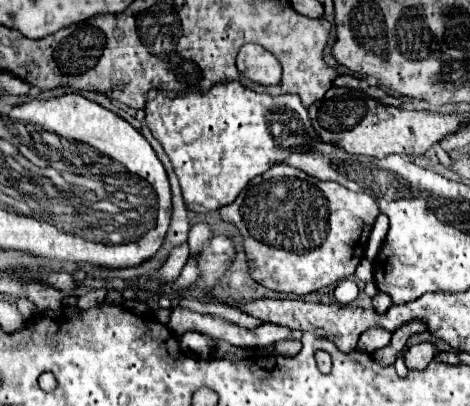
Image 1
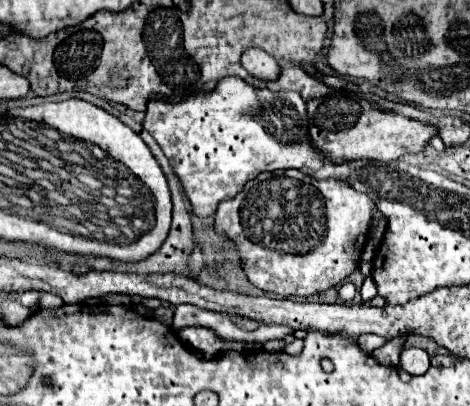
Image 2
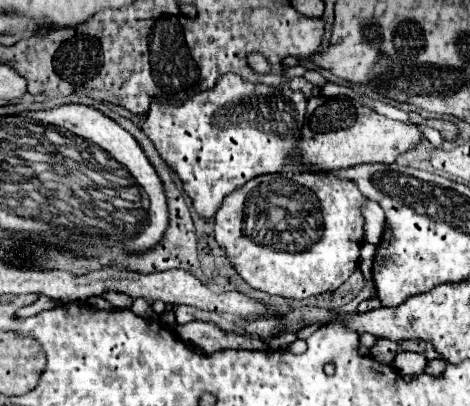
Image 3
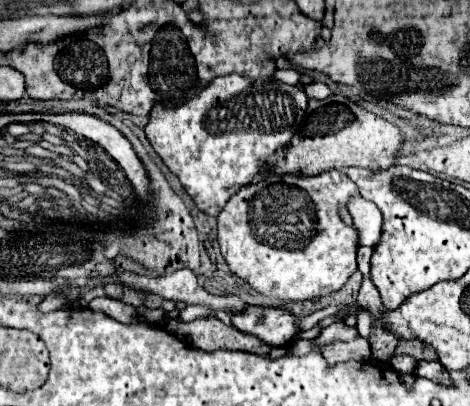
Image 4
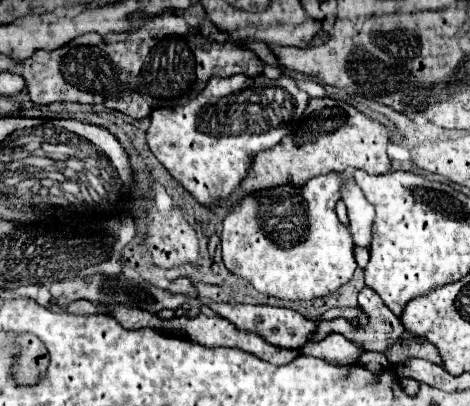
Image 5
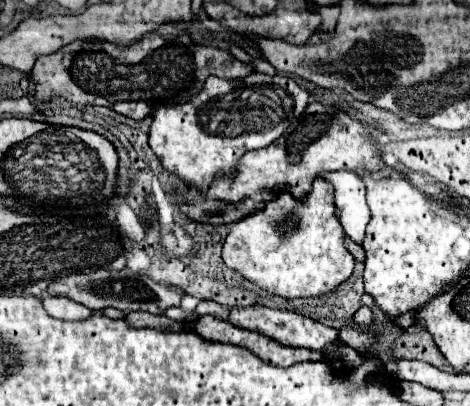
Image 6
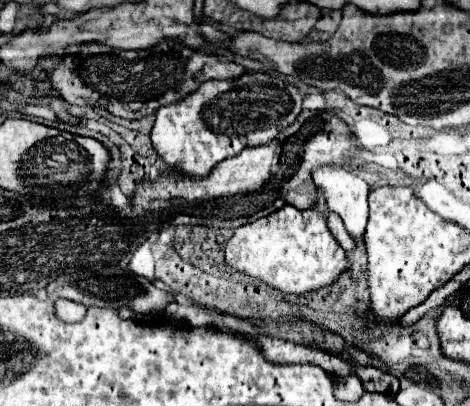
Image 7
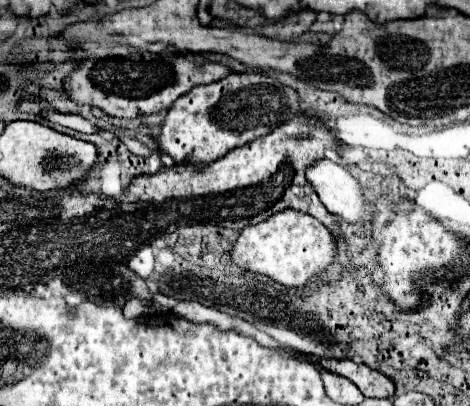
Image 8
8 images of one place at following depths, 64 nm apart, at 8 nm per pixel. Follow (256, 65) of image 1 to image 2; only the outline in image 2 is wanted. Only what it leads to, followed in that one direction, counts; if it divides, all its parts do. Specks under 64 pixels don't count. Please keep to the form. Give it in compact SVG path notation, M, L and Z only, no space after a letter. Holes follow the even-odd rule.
M248 48L242 56L242 64L250 74L254 74L256 78L262 78L262 80L276 80L276 76L280 74L276 60L272 60L272 56L268 56L260 48Z

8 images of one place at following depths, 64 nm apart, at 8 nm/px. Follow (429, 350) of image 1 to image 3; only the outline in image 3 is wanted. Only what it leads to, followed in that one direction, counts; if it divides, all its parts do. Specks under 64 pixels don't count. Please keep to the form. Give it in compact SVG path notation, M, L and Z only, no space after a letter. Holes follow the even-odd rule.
M398 352L396 358L392 360L392 366L400 372L400 374L408 374L408 376L420 376L426 368L426 358L422 354L416 352Z

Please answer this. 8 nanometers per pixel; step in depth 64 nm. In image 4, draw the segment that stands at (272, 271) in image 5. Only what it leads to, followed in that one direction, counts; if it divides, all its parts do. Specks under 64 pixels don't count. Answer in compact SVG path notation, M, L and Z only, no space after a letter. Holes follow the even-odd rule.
M330 170L310 178L292 174L266 176L256 184L244 186L218 214L218 244L226 264L256 292L282 300L302 302L340 290L356 272L356 230L346 226L338 216L338 206L346 204L352 192L358 192L356 184L340 170Z

